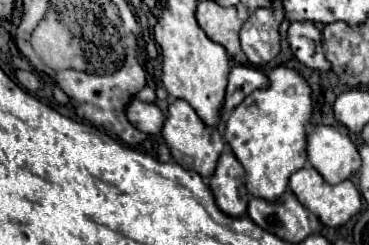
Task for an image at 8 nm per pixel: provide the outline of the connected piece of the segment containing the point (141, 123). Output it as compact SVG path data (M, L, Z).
M132 99L126 115L130 123L142 133L160 133L164 125L164 113L154 103L144 103L140 99Z

